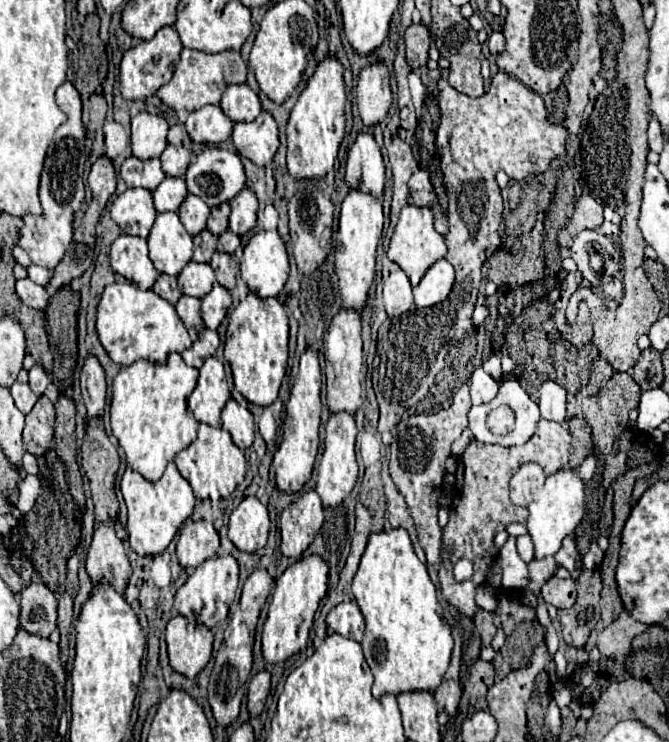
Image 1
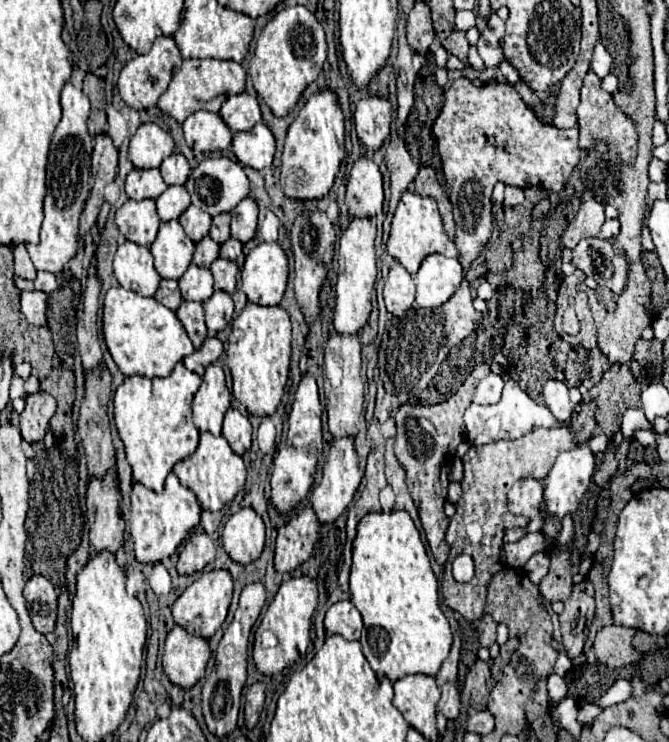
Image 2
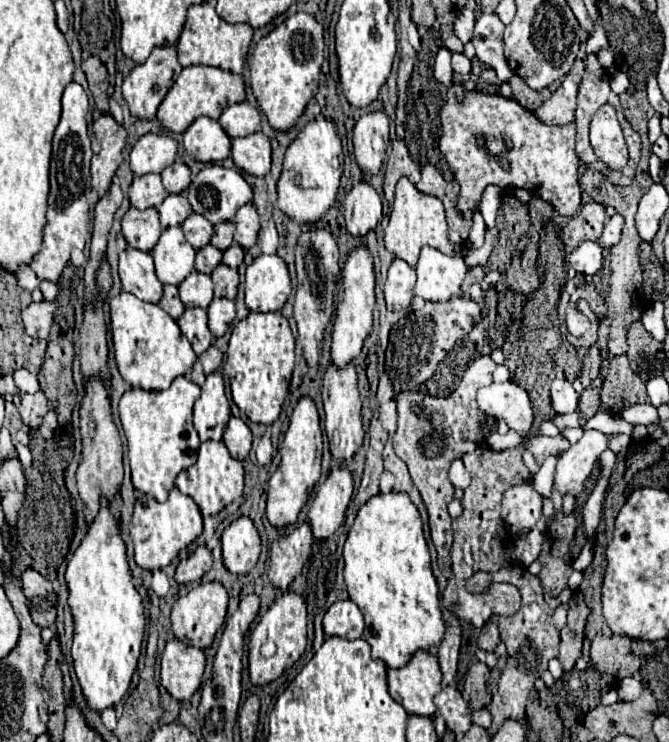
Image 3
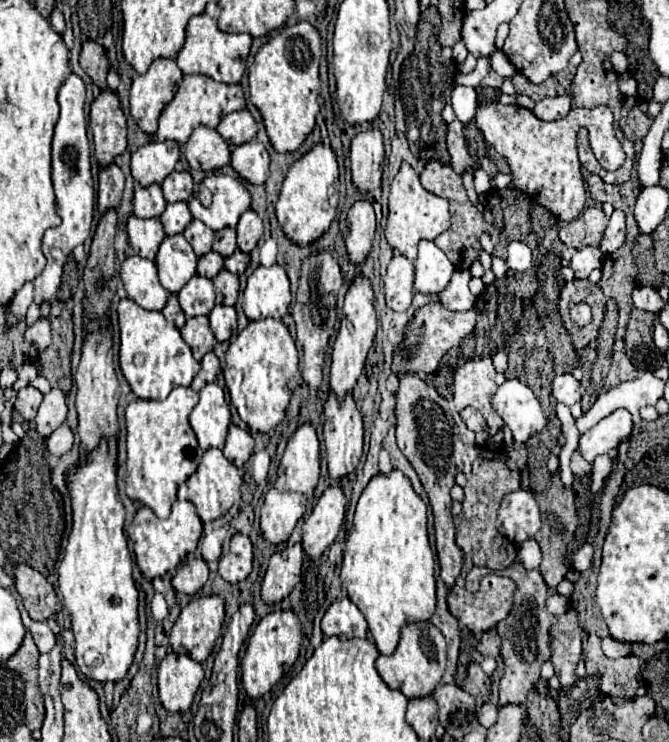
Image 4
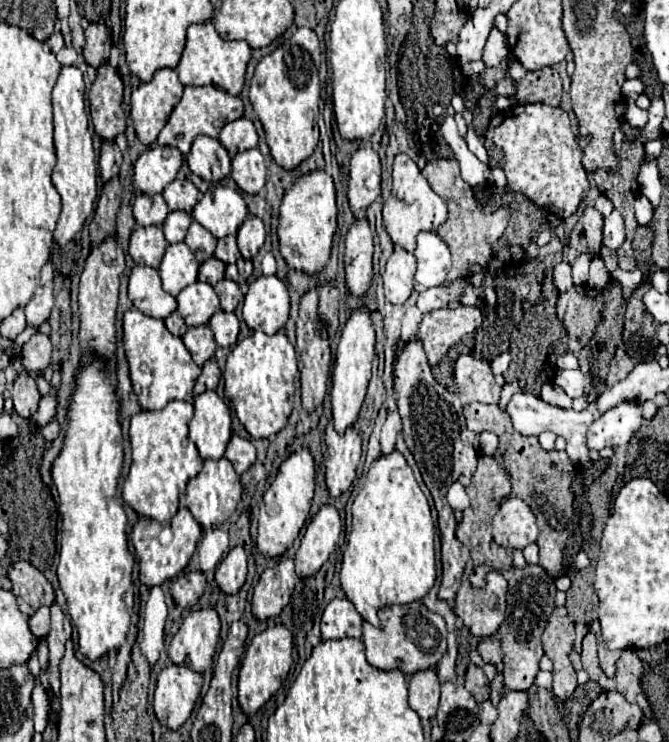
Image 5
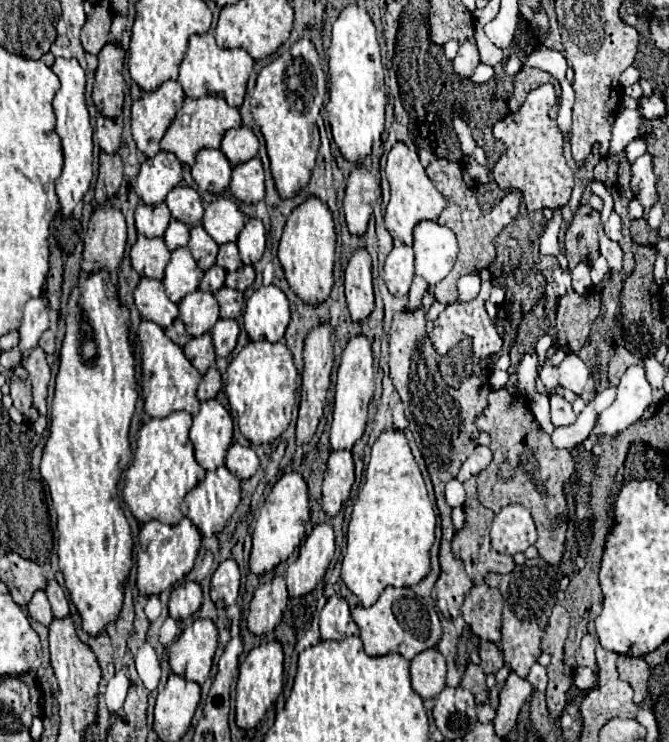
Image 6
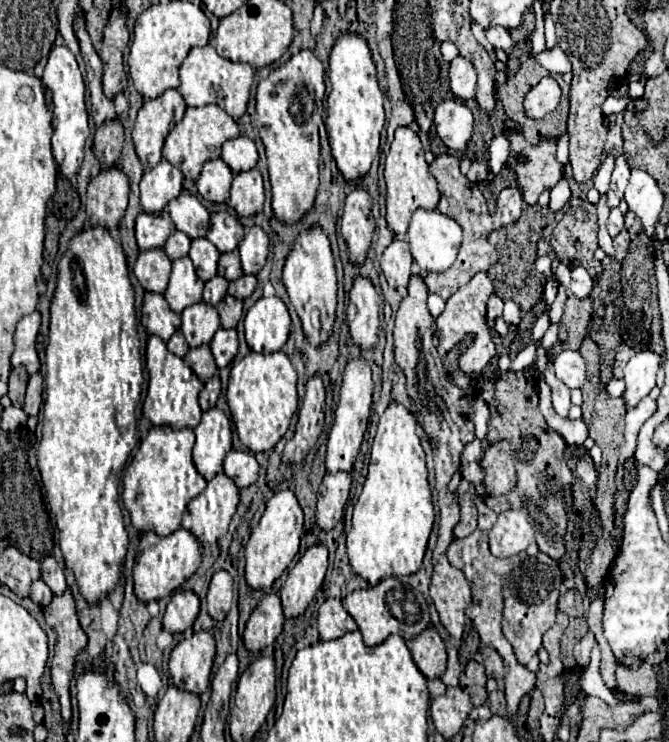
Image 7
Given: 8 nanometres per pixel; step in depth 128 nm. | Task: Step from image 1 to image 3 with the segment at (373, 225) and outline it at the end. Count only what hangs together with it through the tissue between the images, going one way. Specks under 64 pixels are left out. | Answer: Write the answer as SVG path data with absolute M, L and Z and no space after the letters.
M360 244L348 252L342 266L342 282L338 284L338 304L332 330L332 362L336 366L348 364L352 358L360 354L362 344L372 330L374 306L374 262L370 250L364 244Z

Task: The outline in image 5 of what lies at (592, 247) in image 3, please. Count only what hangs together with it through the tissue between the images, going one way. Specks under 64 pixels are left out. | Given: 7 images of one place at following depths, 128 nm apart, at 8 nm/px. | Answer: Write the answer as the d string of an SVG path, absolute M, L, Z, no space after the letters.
M580 254L580 256L576 258L576 262L572 264L572 274L574 274L574 284L576 284L576 286L586 284L590 262L592 262L592 256L590 256L590 254Z

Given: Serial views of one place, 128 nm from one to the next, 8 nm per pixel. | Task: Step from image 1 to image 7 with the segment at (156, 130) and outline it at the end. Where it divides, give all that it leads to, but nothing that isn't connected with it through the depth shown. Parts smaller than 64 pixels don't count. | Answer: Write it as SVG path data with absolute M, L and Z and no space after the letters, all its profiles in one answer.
M164 158L158 166L146 168L140 180L140 202L144 212L162 212L166 204L182 192L182 180L182 172Z

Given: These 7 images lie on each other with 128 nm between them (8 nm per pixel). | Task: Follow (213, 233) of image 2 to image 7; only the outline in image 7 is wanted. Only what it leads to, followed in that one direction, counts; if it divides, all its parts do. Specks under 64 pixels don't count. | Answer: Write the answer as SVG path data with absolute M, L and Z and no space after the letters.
M236 250L232 252L224 252L218 260L218 274L224 276L226 280L236 280L238 276L242 276L242 266L240 266L240 256Z

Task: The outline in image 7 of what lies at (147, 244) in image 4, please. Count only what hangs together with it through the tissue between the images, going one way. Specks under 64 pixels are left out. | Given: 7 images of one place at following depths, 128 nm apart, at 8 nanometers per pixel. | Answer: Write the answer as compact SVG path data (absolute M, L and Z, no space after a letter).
M162 248L142 250L134 262L134 274L144 290L164 292L170 278L170 258Z

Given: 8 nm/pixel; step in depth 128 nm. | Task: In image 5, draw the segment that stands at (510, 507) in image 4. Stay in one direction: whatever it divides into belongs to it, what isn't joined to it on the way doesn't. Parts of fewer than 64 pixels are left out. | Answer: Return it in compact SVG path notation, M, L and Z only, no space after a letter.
M520 498L504 500L498 514L494 516L492 526L492 536L496 544L506 548L524 548L538 538L536 516Z

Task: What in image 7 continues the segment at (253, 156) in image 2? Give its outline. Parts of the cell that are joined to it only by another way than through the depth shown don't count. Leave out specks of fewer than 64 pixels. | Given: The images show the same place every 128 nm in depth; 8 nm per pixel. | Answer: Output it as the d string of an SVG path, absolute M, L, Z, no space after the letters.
M258 168L240 172L232 180L230 190L230 206L240 216L254 216L262 210L264 204L264 186L262 186L262 174Z

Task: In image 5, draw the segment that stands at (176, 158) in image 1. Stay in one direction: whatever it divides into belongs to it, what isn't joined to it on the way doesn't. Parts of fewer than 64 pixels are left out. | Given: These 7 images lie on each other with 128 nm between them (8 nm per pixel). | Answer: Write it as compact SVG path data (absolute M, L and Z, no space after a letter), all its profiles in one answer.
M176 178L164 188L162 196L170 210L190 212L198 200L198 188L188 178Z

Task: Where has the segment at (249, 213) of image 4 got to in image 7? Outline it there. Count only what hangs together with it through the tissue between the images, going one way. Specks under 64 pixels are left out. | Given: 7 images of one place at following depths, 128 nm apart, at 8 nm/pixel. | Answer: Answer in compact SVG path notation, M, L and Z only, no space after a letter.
M252 226L238 246L244 274L258 274L268 258L268 236L260 226Z

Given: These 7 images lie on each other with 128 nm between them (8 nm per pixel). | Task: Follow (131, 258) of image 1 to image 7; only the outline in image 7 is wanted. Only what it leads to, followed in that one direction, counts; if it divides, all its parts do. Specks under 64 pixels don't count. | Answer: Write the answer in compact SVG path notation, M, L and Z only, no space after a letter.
M146 292L142 302L142 324L146 326L148 334L160 336L164 342L180 328L180 316L170 310L166 298L158 292Z

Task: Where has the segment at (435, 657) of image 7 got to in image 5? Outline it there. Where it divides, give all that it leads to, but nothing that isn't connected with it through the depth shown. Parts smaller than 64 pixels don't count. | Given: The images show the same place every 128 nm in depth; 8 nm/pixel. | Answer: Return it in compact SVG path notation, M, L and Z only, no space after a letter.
M424 670L410 678L410 708L420 716L422 722L428 722L436 716L440 700L440 682L436 670Z

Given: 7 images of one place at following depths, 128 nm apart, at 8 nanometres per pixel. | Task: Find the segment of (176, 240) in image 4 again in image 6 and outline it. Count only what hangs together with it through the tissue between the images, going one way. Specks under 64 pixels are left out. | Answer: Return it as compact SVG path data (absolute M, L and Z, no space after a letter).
M176 248L162 278L168 298L178 304L188 292L194 292L198 288L202 274L204 272L198 268L188 248Z

